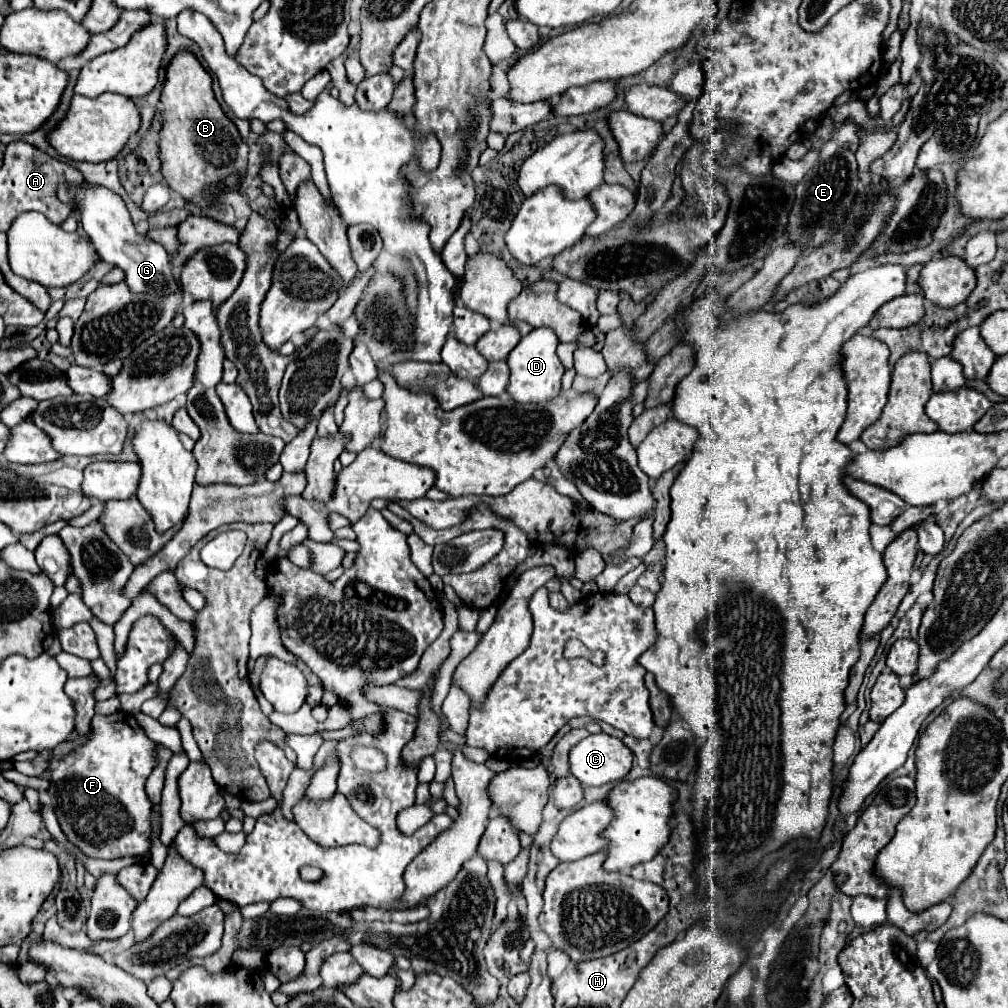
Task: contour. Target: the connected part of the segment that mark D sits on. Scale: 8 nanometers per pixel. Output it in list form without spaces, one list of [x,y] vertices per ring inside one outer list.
[[[548,327],[532,329],[526,337],[520,339],[520,343],[512,349],[506,363],[510,367],[510,381],[508,381],[508,393],[518,403],[540,403],[558,397],[560,393],[560,379],[564,375],[564,367],[556,355],[558,337]]]

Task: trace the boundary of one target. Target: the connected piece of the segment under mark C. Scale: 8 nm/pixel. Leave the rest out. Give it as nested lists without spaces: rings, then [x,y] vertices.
[[[606,733],[588,735],[570,751],[570,773],[582,785],[622,781],[632,769],[630,749]]]

